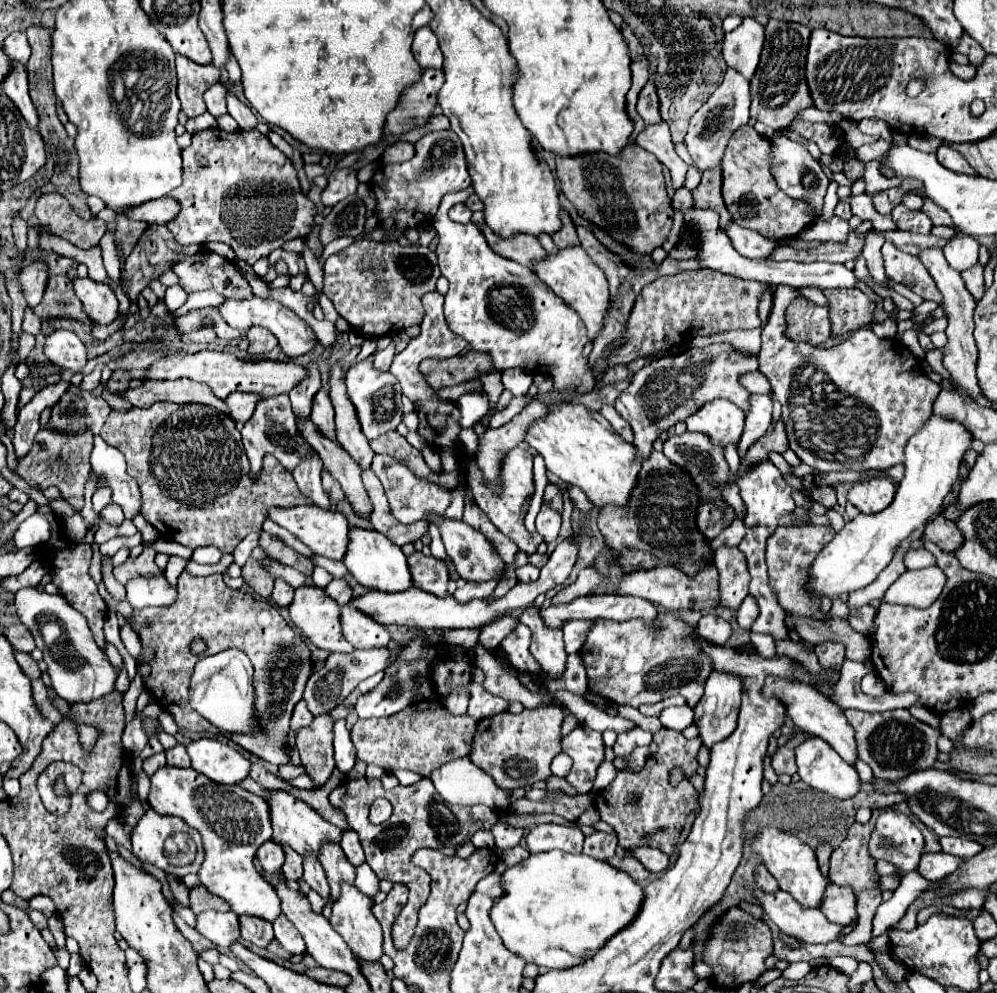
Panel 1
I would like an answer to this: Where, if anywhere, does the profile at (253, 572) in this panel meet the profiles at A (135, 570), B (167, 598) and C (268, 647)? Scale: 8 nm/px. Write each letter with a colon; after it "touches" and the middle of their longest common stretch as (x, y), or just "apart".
A: apart
B: apart
C: touches (257, 596)

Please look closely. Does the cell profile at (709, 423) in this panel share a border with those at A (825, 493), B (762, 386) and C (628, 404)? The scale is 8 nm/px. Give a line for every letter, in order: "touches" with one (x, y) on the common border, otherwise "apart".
A: apart
B: apart
C: touches (713, 400)

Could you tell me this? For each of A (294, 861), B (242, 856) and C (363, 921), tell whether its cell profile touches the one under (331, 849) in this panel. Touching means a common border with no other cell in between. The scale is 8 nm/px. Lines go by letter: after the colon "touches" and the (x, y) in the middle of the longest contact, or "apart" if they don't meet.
A: apart
B: apart
C: touches (339, 887)

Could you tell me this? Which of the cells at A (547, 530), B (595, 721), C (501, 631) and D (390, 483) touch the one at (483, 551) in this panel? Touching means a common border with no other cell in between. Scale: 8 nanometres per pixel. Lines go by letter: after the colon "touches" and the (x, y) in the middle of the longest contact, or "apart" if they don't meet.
A: apart
B: apart
C: apart
D: touches (432, 510)

